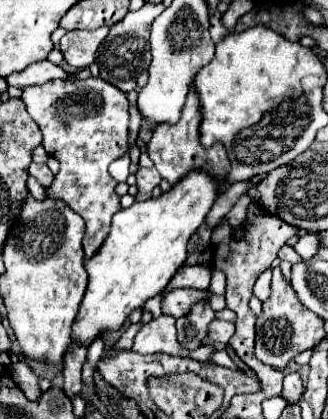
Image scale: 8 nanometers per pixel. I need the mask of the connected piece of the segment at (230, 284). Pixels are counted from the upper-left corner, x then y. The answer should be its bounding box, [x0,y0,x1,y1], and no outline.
[212,201,298,399]

